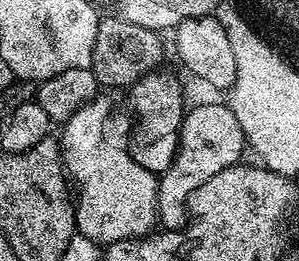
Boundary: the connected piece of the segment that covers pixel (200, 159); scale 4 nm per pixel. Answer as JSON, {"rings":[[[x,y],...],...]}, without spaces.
{"rings":[[[206,102],[203,106],[194,106],[185,111],[182,128],[176,135],[177,150],[171,164],[160,174],[158,180],[158,217],[161,225],[166,228],[182,228],[188,222],[188,203],[192,192],[204,184],[204,180],[212,180],[216,172],[224,172],[224,168],[239,165],[242,149],[247,149],[248,143],[240,128],[240,120],[230,110],[229,105],[218,102]]]}

